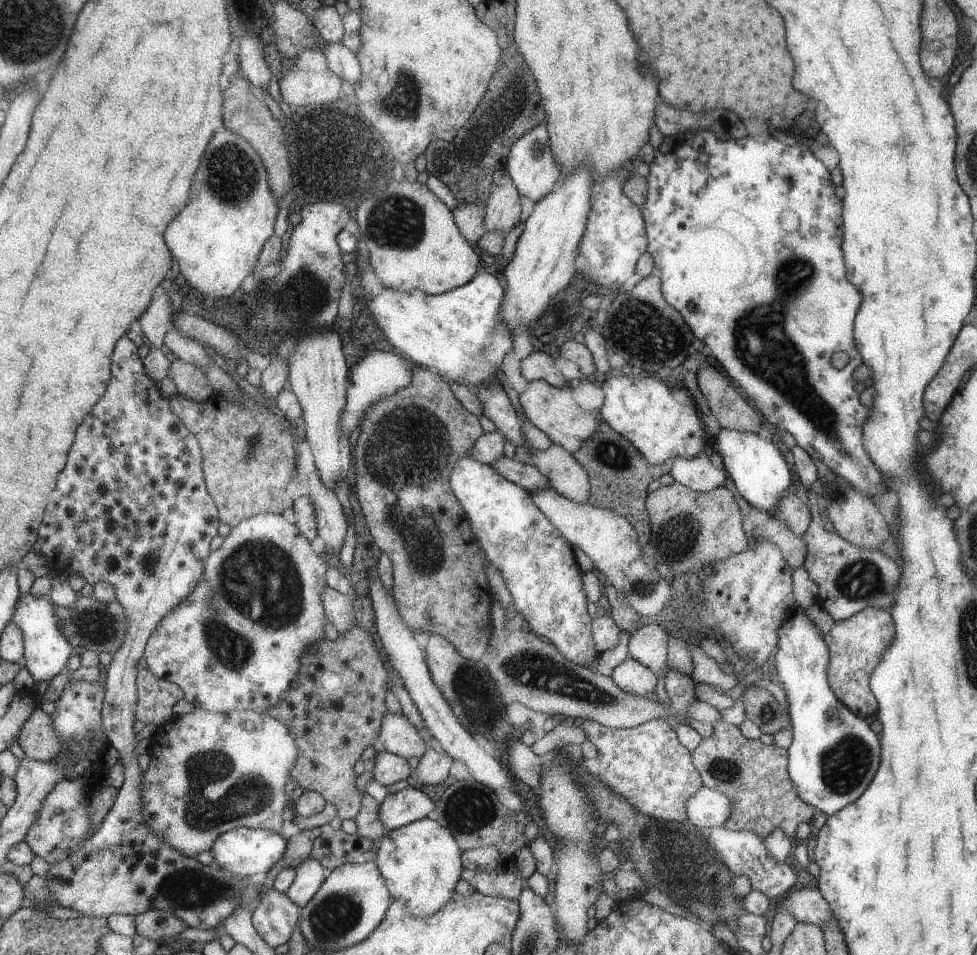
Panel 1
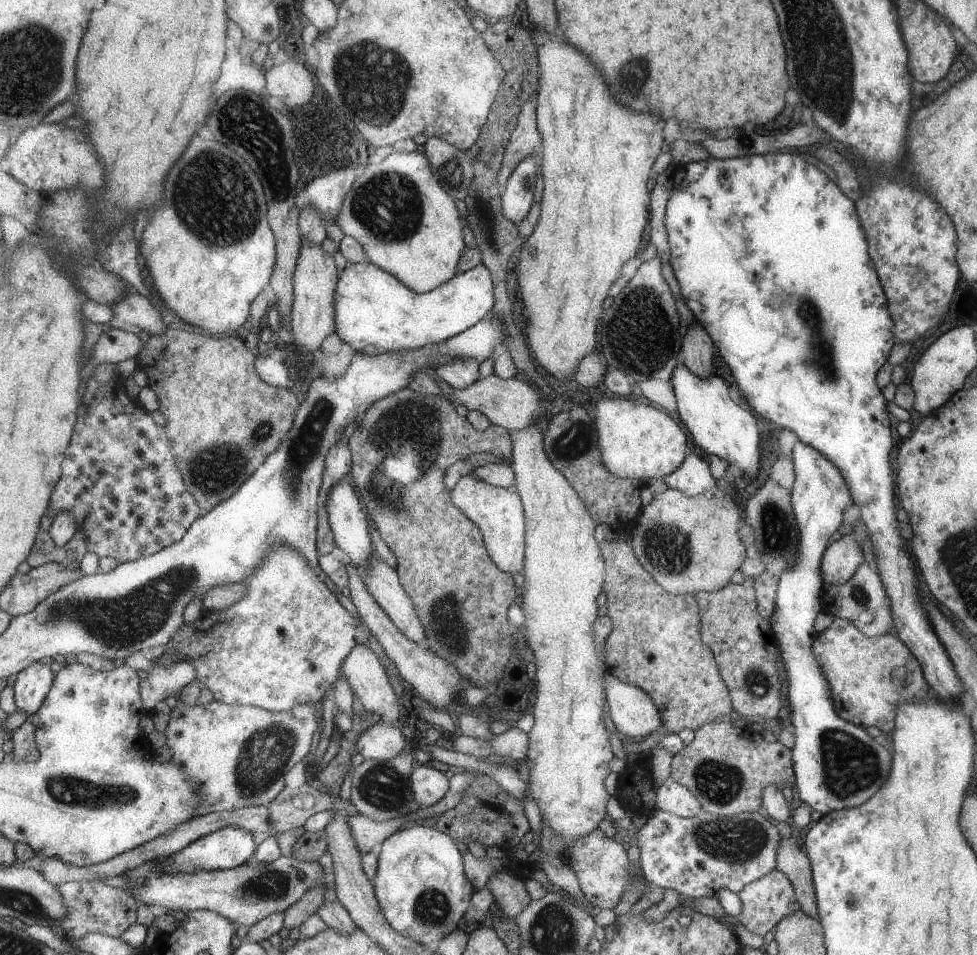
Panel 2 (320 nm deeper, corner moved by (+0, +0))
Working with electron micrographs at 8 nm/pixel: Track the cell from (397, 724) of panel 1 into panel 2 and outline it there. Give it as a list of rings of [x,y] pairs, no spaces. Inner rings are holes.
[[[354,646],[343,658],[342,664],[339,665],[338,674],[346,679],[352,694],[358,698],[365,712],[377,713],[384,723],[396,724],[399,717],[399,707],[396,705],[395,694],[389,685],[387,674],[379,664],[379,658],[368,646]]]

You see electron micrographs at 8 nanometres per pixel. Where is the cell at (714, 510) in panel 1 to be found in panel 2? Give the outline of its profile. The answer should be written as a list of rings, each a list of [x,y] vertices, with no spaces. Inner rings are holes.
[[[666,489],[657,494],[652,494],[651,501],[640,507],[640,511],[631,528],[630,545],[637,555],[638,561],[654,578],[654,581],[672,595],[710,593],[722,589],[731,574],[742,565],[746,558],[745,547],[738,537],[737,522],[739,510],[730,496],[725,496],[723,491],[714,494],[711,498],[704,495],[685,496],[673,489]]]

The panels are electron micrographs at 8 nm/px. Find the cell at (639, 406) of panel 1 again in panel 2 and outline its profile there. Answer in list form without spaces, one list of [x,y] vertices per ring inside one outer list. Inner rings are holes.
[[[624,397],[601,398],[595,406],[593,422],[598,436],[602,465],[614,477],[646,480],[663,478],[672,473],[683,460],[685,432],[661,409]]]

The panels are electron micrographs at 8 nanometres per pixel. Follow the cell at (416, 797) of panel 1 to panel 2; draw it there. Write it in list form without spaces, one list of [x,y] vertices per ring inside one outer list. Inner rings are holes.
[[[421,765],[409,775],[409,786],[414,801],[419,806],[434,805],[449,792],[449,773],[443,773],[429,765]]]

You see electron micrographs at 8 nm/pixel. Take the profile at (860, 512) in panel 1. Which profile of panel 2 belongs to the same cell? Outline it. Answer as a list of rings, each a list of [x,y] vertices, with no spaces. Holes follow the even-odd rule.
[[[850,533],[827,546],[819,565],[823,586],[840,585],[854,576],[855,569],[864,562],[864,556],[857,540]]]

